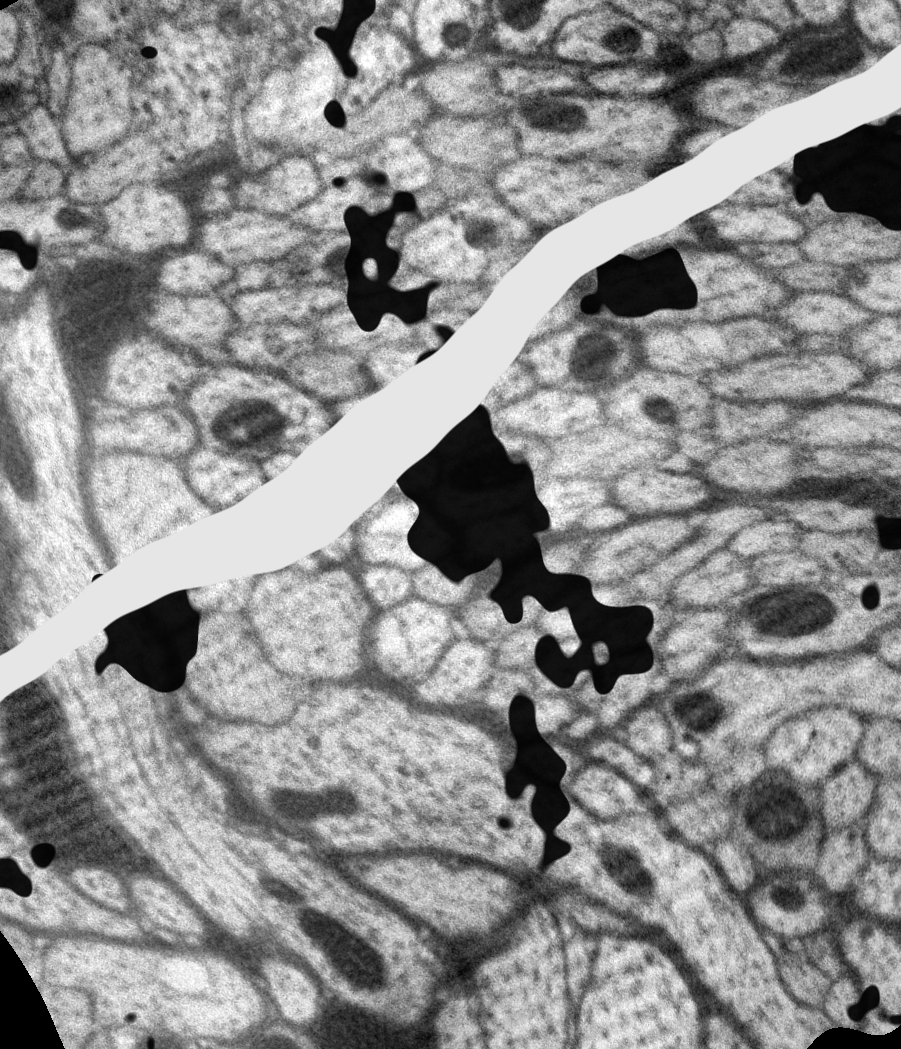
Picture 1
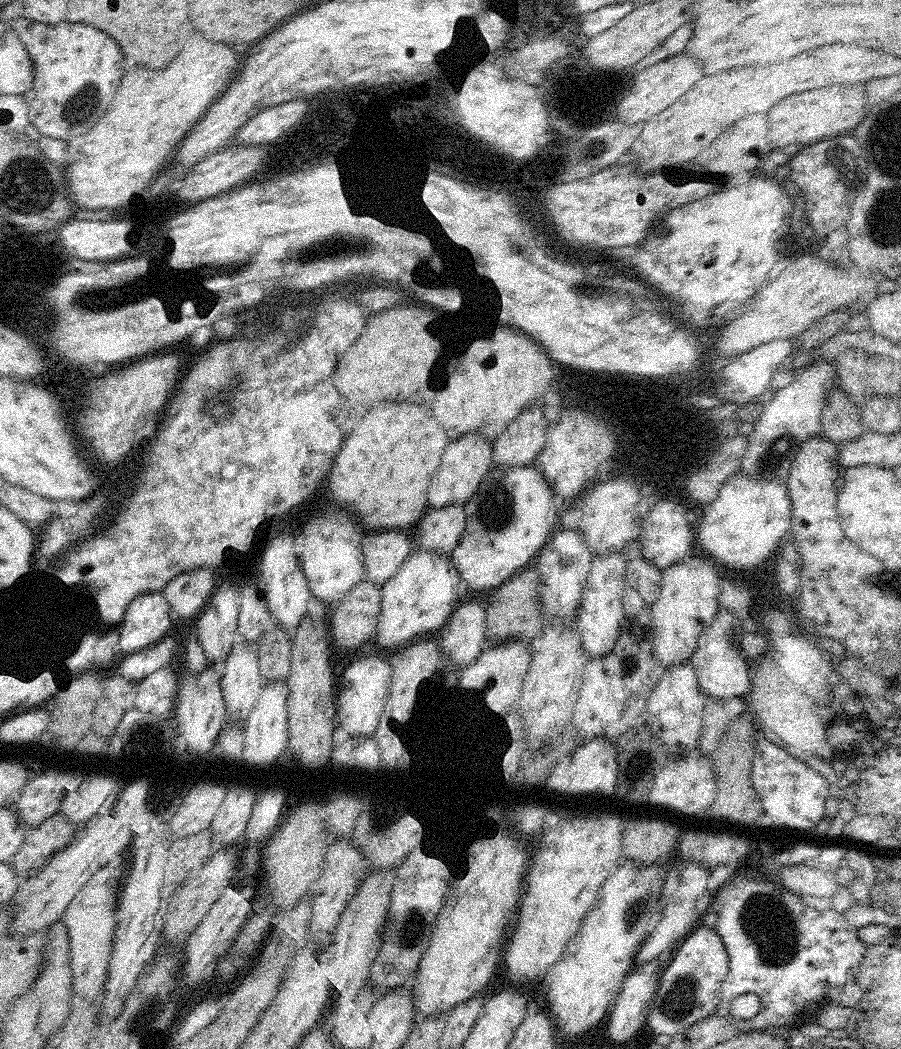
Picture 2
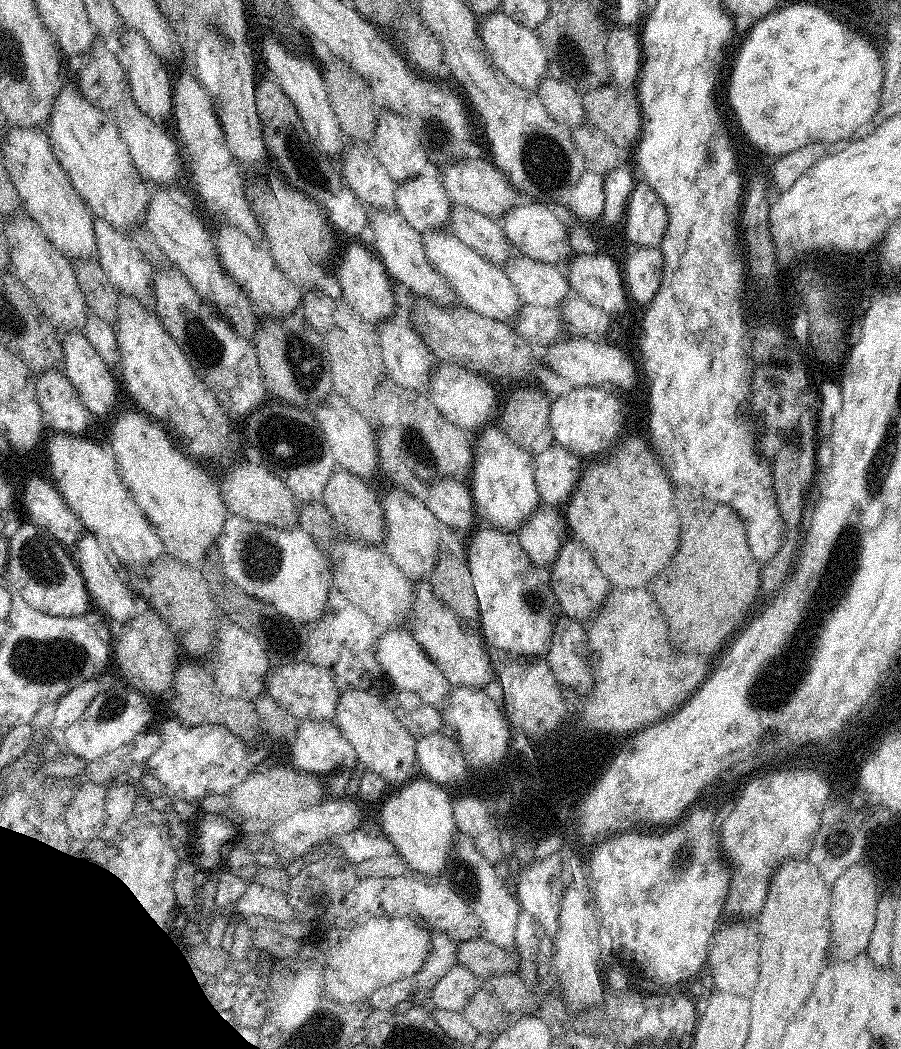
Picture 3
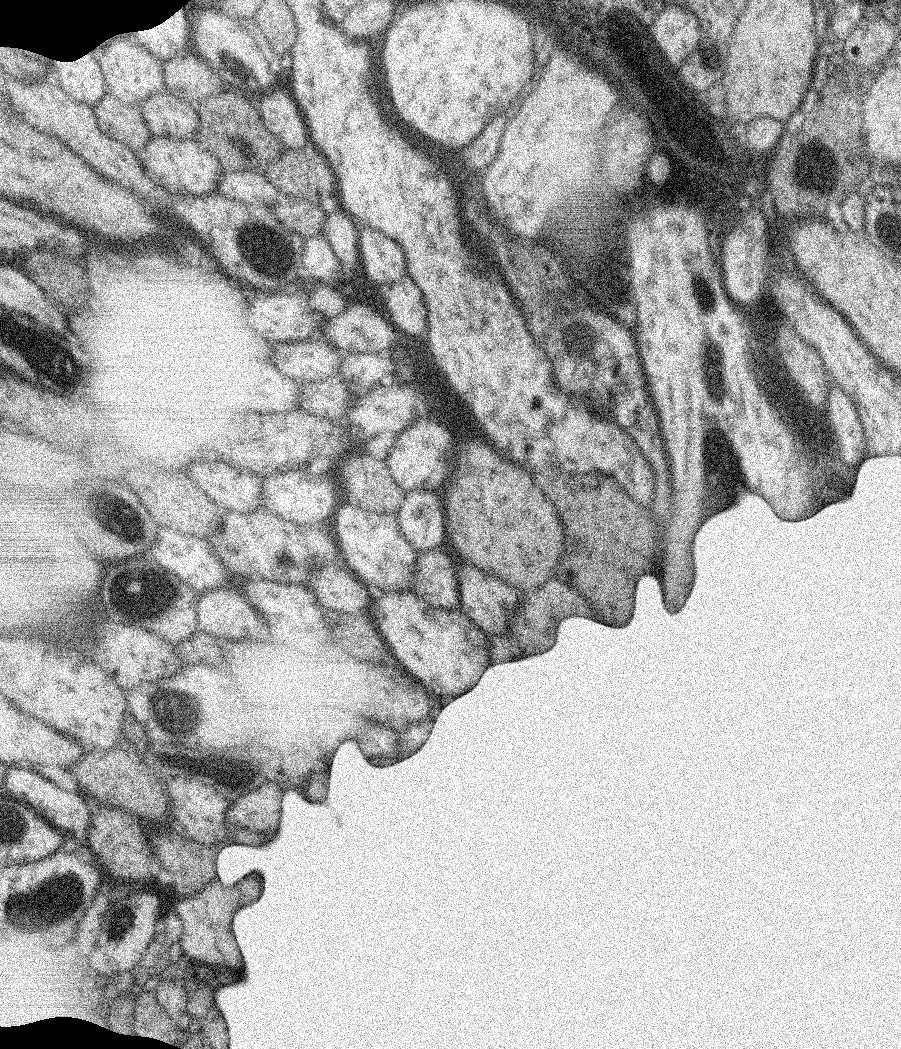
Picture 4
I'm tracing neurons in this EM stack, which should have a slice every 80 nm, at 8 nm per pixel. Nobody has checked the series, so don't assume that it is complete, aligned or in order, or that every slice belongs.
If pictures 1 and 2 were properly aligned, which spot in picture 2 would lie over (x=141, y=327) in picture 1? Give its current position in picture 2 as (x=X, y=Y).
(x=626, y=457)

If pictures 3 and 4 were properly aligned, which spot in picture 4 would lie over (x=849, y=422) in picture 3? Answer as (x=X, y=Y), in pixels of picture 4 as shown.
(x=662, y=336)

